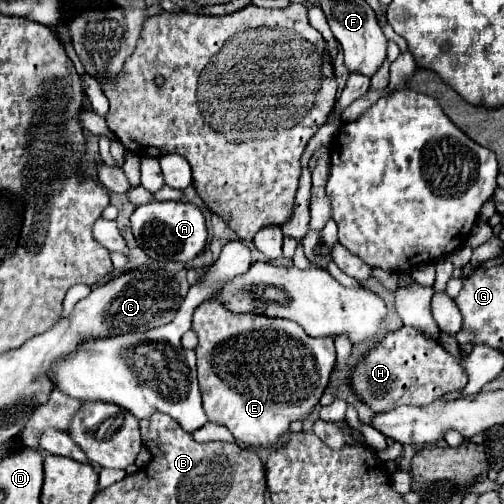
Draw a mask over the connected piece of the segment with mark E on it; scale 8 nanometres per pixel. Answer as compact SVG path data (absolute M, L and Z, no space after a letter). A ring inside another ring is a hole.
M217 300L203 302L193 316L193 330L199 336L197 368L199 388L203 394L203 408L209 420L215 420L231 430L237 444L243 446L275 446L289 434L289 424L303 420L313 412L323 396L329 374L335 364L333 338L311 338L307 332L283 318L267 318L257 314L237 316L223 308Z

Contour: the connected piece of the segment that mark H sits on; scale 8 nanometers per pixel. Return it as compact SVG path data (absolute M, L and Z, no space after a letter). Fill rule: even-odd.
M403 326L395 332L387 332L379 344L367 350L353 366L349 384L355 396L373 412L385 412L403 404L427 406L447 392L459 392L467 384L467 372L461 358L449 354L439 340L429 340L417 328Z

